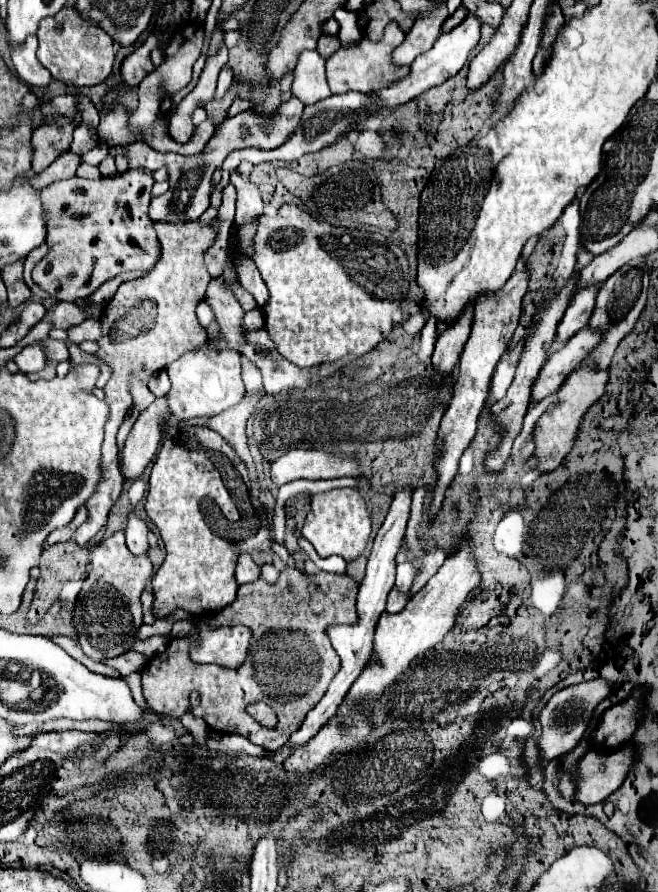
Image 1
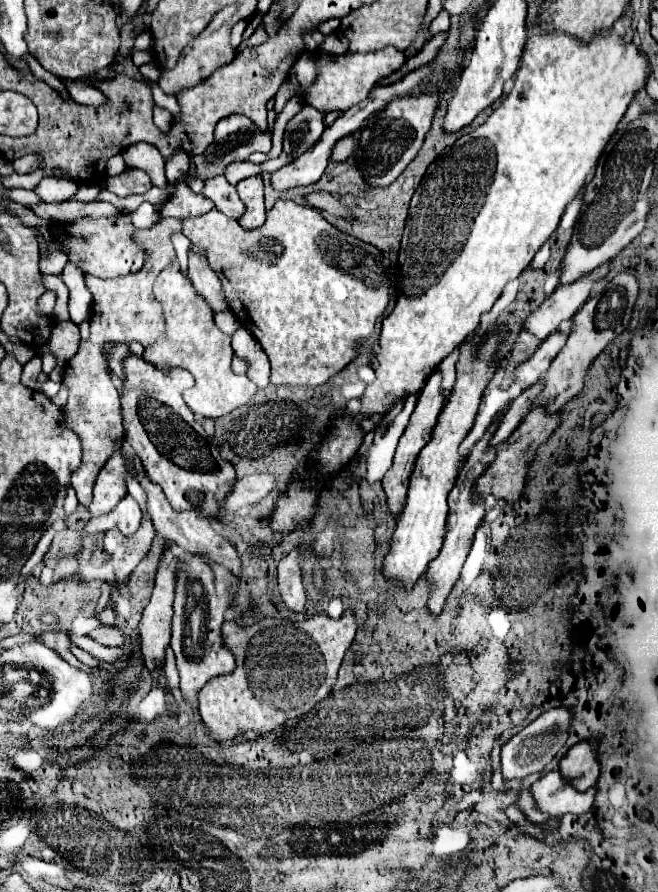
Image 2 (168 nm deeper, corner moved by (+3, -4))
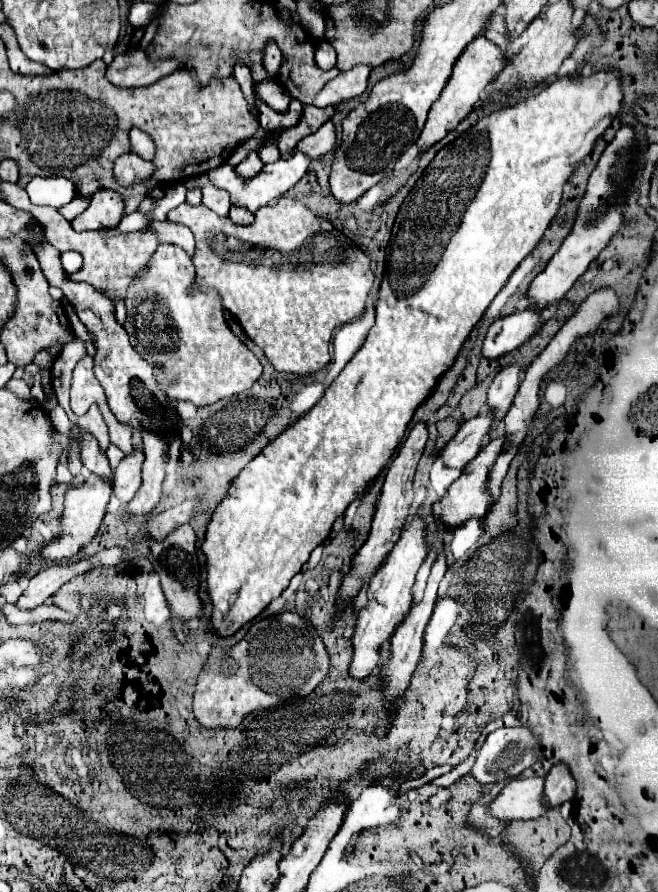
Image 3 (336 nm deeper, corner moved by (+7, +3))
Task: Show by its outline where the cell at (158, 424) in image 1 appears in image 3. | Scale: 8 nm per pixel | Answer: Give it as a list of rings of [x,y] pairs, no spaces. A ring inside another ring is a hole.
[[[90,475],[82,487],[70,489],[66,493],[64,513],[62,513],[62,519],[60,519],[64,531],[54,543],[50,543],[42,549],[42,557],[58,563],[58,561],[64,561],[64,559],[70,559],[72,555],[76,555],[80,551],[80,547],[84,547],[96,535],[96,531],[98,531],[98,527],[104,519],[110,495],[112,495],[112,483],[110,481],[100,481],[100,477],[96,477],[96,475]]]

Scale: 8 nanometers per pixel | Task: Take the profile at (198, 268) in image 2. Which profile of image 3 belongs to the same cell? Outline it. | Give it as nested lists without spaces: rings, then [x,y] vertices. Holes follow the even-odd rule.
[[[170,221],[152,223],[152,227],[158,231],[160,243],[178,245],[178,247],[182,247],[188,253],[188,257],[194,257],[196,241],[194,241],[194,235],[192,235],[192,231],[188,227],[178,225],[178,223],[170,223]]]

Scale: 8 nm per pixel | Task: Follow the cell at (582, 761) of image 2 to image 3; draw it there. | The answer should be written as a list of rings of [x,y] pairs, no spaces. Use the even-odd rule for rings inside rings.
[[[556,763],[546,775],[544,803],[548,807],[556,807],[562,805],[564,801],[574,799],[574,795],[576,795],[576,779],[572,777],[566,763]]]

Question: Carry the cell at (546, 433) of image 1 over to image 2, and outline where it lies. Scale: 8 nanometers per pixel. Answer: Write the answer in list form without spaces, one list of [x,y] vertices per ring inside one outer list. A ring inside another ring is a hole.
[[[532,408],[524,416],[520,426],[512,432],[512,436],[504,444],[500,444],[500,448],[496,448],[496,458],[486,468],[484,476],[480,476],[480,480],[476,480],[476,496],[478,498],[494,496],[496,500],[506,502],[506,504],[518,502],[522,498],[522,494],[524,494],[526,472],[528,472],[528,466],[530,466],[530,460],[534,458],[536,448],[542,446],[550,438],[550,434],[556,430],[558,424],[560,424],[560,416],[558,414],[546,416],[544,408]]]

